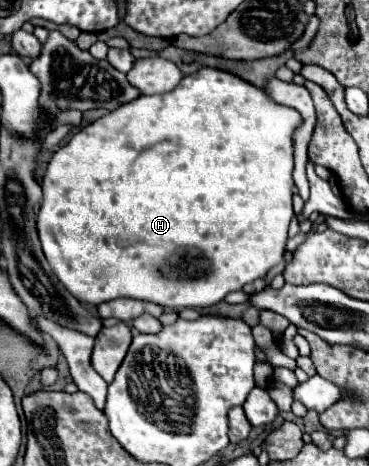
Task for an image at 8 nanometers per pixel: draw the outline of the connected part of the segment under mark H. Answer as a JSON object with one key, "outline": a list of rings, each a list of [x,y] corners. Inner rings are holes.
{"outline":[[[201,68],[197,76],[185,76],[181,84],[167,92],[155,96],[139,96],[131,104],[109,112],[97,122],[81,128],[63,148],[59,148],[43,176],[43,202],[37,216],[37,232],[51,264],[55,276],[65,284],[65,288],[83,304],[103,304],[119,296],[129,296],[137,300],[157,302],[167,308],[207,308],[221,302],[229,292],[241,290],[247,282],[263,278],[275,264],[283,260],[285,242],[291,218],[294,216],[292,198],[293,180],[293,130],[301,124],[297,110],[275,104],[263,88],[257,88],[239,76],[233,76],[223,70]],[[188,255],[190,262],[195,263],[196,274],[193,278],[180,273],[180,261]]]}

